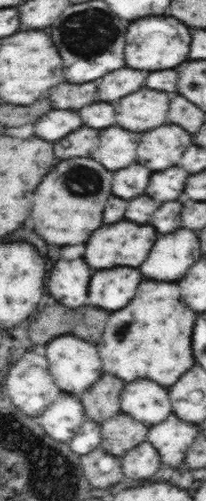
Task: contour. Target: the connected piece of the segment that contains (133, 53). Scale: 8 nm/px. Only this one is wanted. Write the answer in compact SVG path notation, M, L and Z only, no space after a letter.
M148 16L132 22L126 32L126 66L134 70L166 70L188 60L190 30L172 16Z

